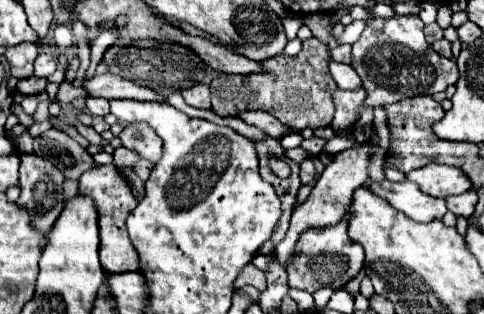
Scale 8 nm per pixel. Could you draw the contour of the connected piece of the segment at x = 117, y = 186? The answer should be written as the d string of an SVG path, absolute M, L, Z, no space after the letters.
M95 165L91 171L87 171L85 175L79 177L79 195L91 197L95 201L97 215L99 215L99 221L97 221L99 237L101 237L99 255L101 255L101 265L105 267L105 271L109 271L109 273L139 271L139 257L137 257L137 251L135 251L135 247L129 239L127 227L125 227L127 215L137 205L127 181L117 173L117 169L113 165Z

